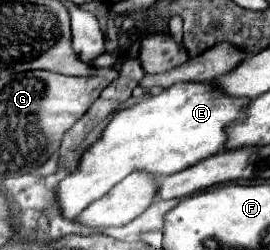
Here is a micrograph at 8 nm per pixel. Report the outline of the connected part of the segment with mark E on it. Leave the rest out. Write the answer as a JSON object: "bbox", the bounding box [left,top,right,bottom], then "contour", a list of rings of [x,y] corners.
{"bbox":[57,83,251,219],"contour":[[[177,83],[165,89],[161,95],[145,95],[143,99],[139,99],[137,105],[117,111],[111,123],[105,127],[101,139],[91,149],[87,149],[85,155],[81,157],[79,169],[59,183],[57,201],[59,201],[63,217],[75,219],[85,207],[101,199],[119,181],[123,181],[129,173],[137,169],[145,169],[151,175],[165,177],[165,175],[183,171],[185,167],[191,167],[205,157],[219,153],[227,141],[227,127],[243,119],[247,103],[251,103],[251,99],[227,99],[227,95],[215,95],[209,83]]]}

